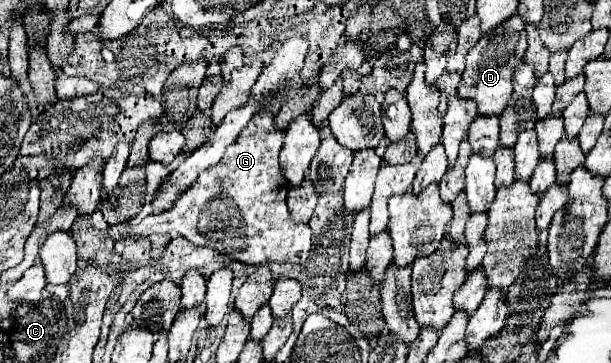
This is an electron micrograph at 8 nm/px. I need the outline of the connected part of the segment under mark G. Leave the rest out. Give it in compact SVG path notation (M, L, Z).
M257 112L239 138L225 150L225 156L211 168L203 170L195 184L181 194L169 212L147 216L141 224L117 224L105 232L119 240L123 236L181 234L195 246L209 246L233 260L245 264L291 262L303 264L313 248L309 224L291 220L285 198L289 182L279 166L279 150L283 146L283 130L277 128L271 112Z

